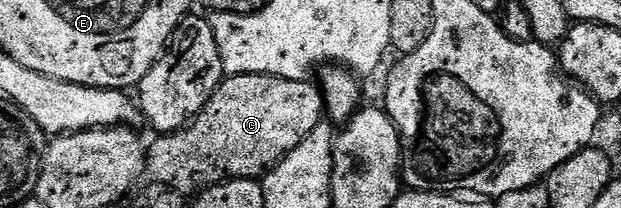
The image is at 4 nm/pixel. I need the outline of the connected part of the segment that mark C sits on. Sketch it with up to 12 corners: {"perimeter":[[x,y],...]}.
{"perimeter":[[227,76],[156,137],[175,192],[262,179],[324,121],[314,81]]}

